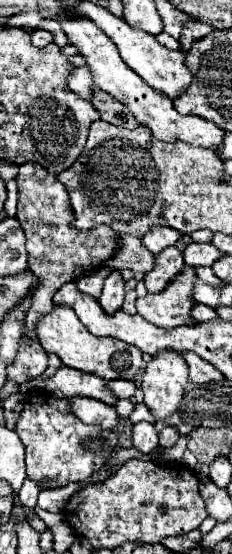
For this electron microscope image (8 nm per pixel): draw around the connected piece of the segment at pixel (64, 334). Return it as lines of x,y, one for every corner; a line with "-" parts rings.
56,305
48,315
40,317
38,327
36,327
36,335
38,335
38,341
44,347
44,351
58,355
66,367
100,375
106,381
110,381
110,379
134,379
136,373
140,371
140,367
144,365
140,349
136,349
134,345
116,341
112,337
94,337
80,323
76,313
64,305

